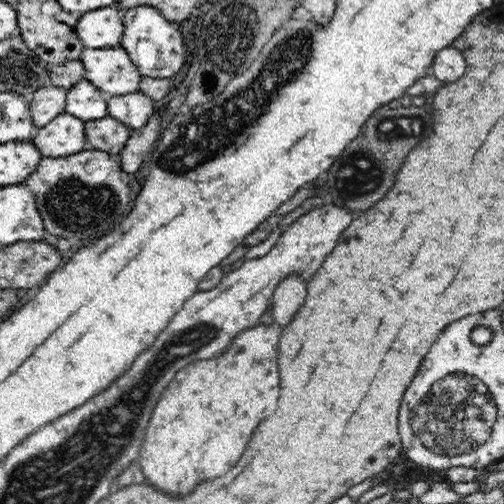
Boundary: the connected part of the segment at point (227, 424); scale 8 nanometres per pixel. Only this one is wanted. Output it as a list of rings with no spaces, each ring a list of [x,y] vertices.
[[[264,320],[254,328],[246,328],[236,335],[226,353],[190,363],[190,366],[178,371],[150,416],[140,448],[139,465],[154,488],[170,496],[186,496],[204,480],[224,476],[240,460],[254,428],[266,416],[270,416],[278,404],[278,346],[282,329],[274,320]]]

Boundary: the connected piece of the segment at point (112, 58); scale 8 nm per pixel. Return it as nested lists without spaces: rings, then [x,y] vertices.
[[[121,46],[85,48],[80,61],[86,70],[85,79],[108,97],[128,95],[139,90],[141,74]]]

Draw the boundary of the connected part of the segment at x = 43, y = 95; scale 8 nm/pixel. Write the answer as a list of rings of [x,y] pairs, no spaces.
[[[51,85],[31,94],[29,106],[36,129],[44,128],[54,117],[65,113],[67,92],[66,88]]]

